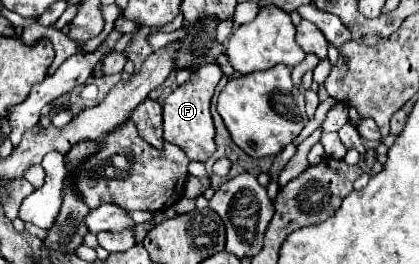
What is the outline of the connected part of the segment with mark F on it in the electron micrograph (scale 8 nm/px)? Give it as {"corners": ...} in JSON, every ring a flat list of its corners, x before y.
{"corners":[[217,63,205,65,201,69,197,69,187,83,179,85,177,89,173,89,165,103,163,103,163,119,165,119,165,133,163,139,169,143,179,145,189,159,197,159,197,161,205,161,213,151,215,151,215,143,213,143,213,135,215,135,215,127,213,127,213,119,209,113,209,103,213,97,213,91,219,83,219,79,223,77,223,71]]}

